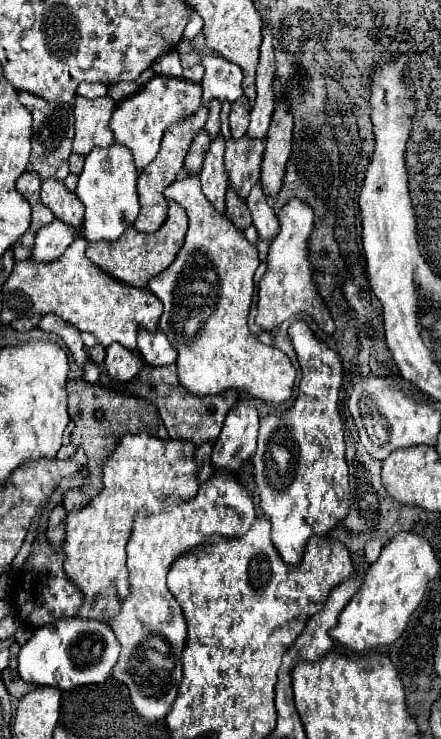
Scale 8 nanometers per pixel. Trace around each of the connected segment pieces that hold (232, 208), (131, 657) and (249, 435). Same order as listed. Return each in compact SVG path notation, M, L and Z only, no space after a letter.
M227 188L227 216L235 222L235 226L239 226L241 230L251 226L251 214L249 208L245 204L245 200L241 202L241 198L237 198L237 194L233 192L233 188Z
M215 472L199 486L197 496L191 500L171 496L161 512L135 514L133 534L127 544L129 594L109 626L121 644L121 656L113 668L113 676L129 688L131 702L143 718L165 718L181 684L181 650L187 638L187 624L181 606L165 586L169 566L177 556L205 542L211 534L225 538L243 536L253 520L253 498L231 472Z
M239 400L227 414L223 430L213 444L213 466L215 470L235 472L255 452L259 430L259 414L251 400Z

